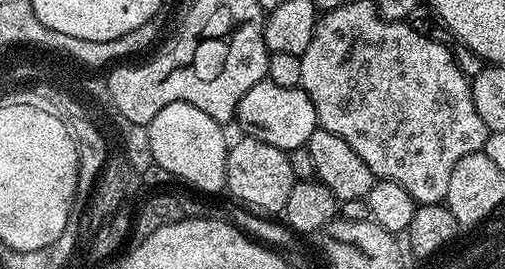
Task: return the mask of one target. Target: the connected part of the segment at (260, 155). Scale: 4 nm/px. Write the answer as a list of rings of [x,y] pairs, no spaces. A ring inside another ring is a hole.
[[[243,136],[240,139],[227,152],[226,193],[231,193],[236,198],[234,201],[244,207],[278,215],[285,208],[285,200],[289,200],[289,192],[297,180],[293,168],[289,168],[288,151],[273,148],[273,144],[265,144],[256,138]]]

